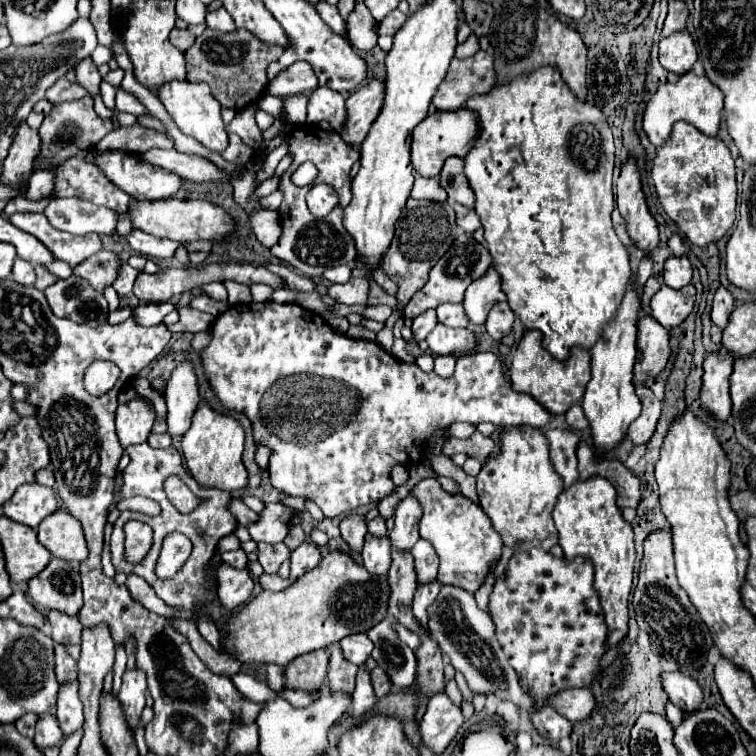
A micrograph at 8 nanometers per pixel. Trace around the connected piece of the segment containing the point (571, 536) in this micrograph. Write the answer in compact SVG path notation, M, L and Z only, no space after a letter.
M591 478L587 482L575 482L569 490L561 492L559 502L553 510L555 528L559 532L559 546L567 560L575 560L583 556L593 562L595 568L595 584L601 608L605 612L607 624L607 640L605 648L609 650L613 644L619 644L627 636L629 622L629 592L633 582L633 564L635 564L635 546L633 546L633 530L621 516L621 510L615 504L615 488L605 478Z

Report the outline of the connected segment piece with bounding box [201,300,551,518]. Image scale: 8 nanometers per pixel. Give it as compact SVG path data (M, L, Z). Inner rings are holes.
M251 302L251 304L235 304L229 306L227 312L219 314L213 324L211 324L211 332L213 332L213 340L209 342L207 348L201 350L201 364L203 364L203 372L205 378L209 380L213 392L217 394L217 398L221 400L221 404L229 410L235 412L247 412L247 418L251 420L253 426L253 440L255 444L267 446L271 450L271 458L269 458L269 478L273 488L277 488L279 492L287 494L287 496L307 496L311 498L327 518L333 516L341 516L347 510L357 510L361 506L375 506L377 502L381 502L385 496L391 496L395 492L395 484L391 480L391 470L397 464L403 466L411 466L411 464L419 464L419 460L423 460L423 446L429 442L429 438L437 432L437 430L447 430L451 424L455 422L471 422L471 424L481 424L481 422L491 422L497 428L511 428L511 426L545 426L551 420L551 414L533 398L529 398L527 394L519 394L515 390L511 390L509 382L503 376L501 370L501 360L493 354L493 352L477 352L471 356L461 356L457 360L455 366L455 374L449 378L441 378L435 372L423 372L417 364L405 364L399 358L393 358L385 348L381 348L377 342L369 342L369 340L357 340L351 338L347 334L339 334L333 326L329 326L327 320L323 320L317 312L307 310L299 304L277 304L277 302ZM273 388L273 396L271 396L271 406L263 406L263 396L265 392Z

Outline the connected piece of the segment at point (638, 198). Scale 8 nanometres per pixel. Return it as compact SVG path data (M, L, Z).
M629 158L621 170L615 188L617 210L621 212L629 238L643 254L653 254L659 246L659 232L657 222L647 210L645 196L639 182L639 170L635 166L635 158Z

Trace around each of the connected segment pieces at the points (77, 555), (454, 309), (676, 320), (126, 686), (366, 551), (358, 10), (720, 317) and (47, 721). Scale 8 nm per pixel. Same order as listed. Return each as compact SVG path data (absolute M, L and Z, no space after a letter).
M65 510L47 516L39 528L39 542L57 558L69 562L83 562L87 558L87 544L81 532L81 522Z
M441 304L437 308L437 318L441 324L445 324L449 328L467 328L469 326L469 320L467 320L461 304Z
M687 284L681 290L661 286L661 290L651 298L653 318L667 330L679 326L693 310L695 304L695 286Z
M139 668L125 670L123 686L121 686L121 692L117 698L121 702L121 708L125 712L127 726L131 732L135 732L137 726L141 726L141 710L145 706L145 692L147 692L145 674Z
M367 534L361 556L363 556L363 566L371 576L387 576L391 564L389 538L375 538Z
M361 2L355 4L347 18L347 34L355 48L371 50L377 44L377 22L373 20L369 8Z
M721 286L721 288L715 292L715 298L713 298L713 310L711 310L711 320L713 320L713 324L723 330L723 328L727 326L727 320L729 320L733 308L735 308L733 296Z
M41 714L35 728L35 744L39 748L45 748L45 746L55 746L59 742L61 742L61 730L55 716Z

